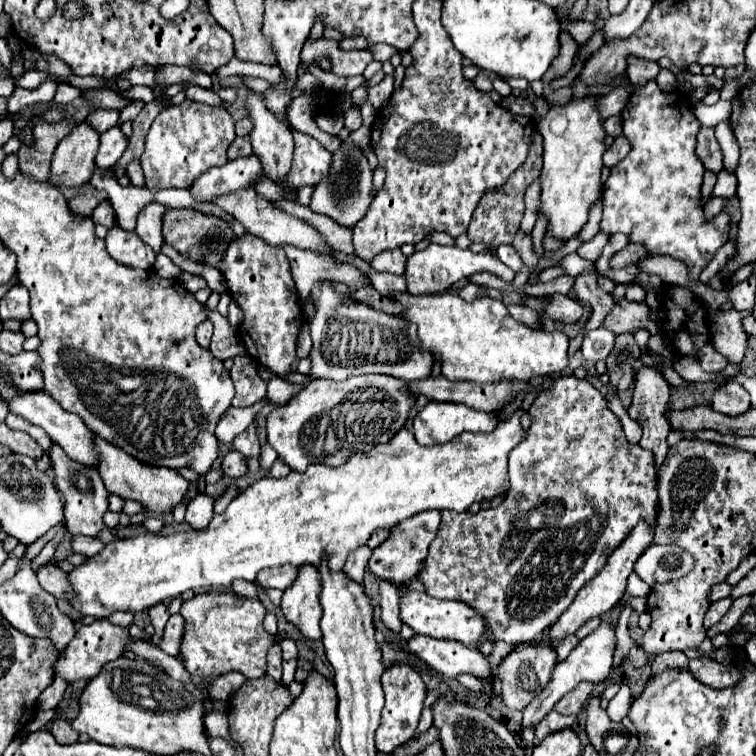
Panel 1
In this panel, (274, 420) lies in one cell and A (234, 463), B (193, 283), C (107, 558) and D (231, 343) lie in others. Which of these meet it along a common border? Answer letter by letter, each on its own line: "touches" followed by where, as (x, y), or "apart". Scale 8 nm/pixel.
A: apart
B: apart
C: touches (350, 456)
D: apart

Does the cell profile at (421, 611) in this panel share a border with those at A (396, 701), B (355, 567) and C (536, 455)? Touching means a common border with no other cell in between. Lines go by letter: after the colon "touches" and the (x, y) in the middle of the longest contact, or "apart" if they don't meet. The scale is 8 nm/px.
A: apart
B: apart
C: touches (465, 604)

